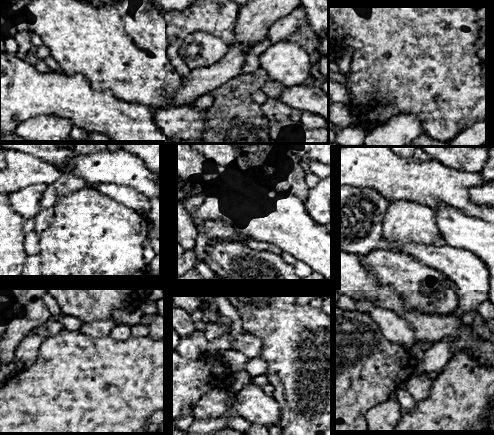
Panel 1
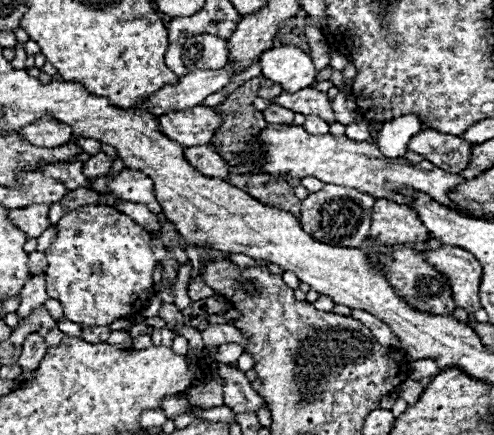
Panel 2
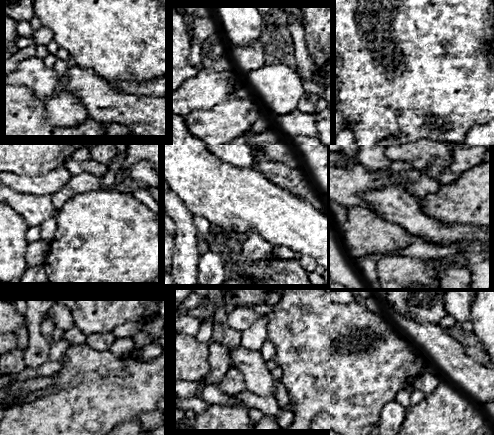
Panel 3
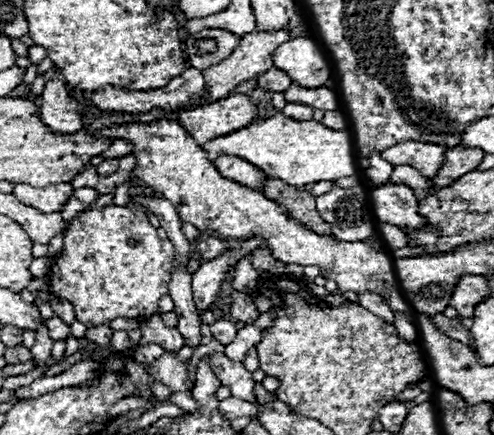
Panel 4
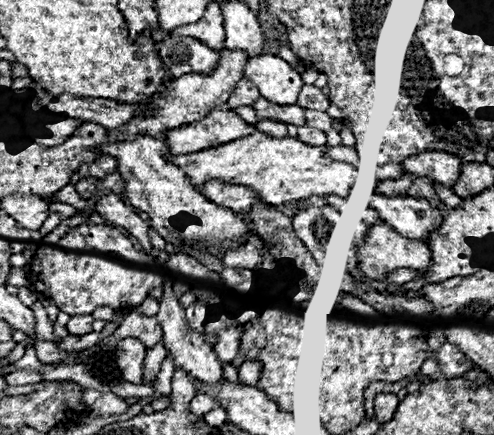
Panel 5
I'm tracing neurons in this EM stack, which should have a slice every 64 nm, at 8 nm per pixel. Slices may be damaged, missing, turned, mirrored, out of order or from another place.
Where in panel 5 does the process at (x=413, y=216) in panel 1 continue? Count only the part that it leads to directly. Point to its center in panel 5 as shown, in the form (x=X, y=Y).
(x=386, y=249)

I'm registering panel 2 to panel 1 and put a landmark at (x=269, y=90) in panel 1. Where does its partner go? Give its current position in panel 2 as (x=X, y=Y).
(x=272, y=93)

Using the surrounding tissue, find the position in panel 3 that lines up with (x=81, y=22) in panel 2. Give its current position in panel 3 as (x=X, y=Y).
(x=98, y=4)

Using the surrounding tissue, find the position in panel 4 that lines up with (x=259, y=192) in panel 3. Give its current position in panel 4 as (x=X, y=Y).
(x=253, y=206)

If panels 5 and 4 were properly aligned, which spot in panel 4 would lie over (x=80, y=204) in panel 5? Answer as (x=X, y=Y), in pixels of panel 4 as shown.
(x=101, y=189)

